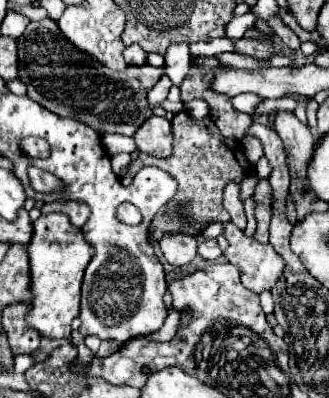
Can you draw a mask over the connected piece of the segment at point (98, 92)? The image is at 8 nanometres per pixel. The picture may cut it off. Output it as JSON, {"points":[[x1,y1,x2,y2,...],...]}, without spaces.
{"points":[[43,19,39,23,29,23,25,33,17,41,19,45,19,79,27,85,27,95,41,103,47,111,61,117,73,117,93,127,95,131,119,133,133,137,137,127,153,115,147,101,147,93,165,73,165,67,157,69,151,65,127,67,127,71,113,71,103,67,89,55,79,53,59,31,57,23]]}

